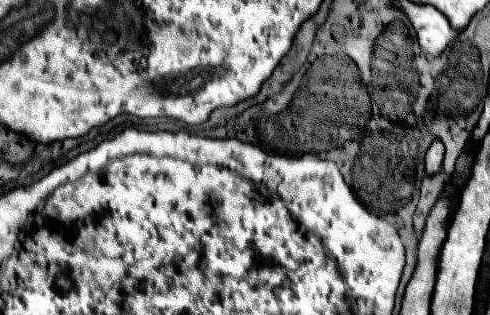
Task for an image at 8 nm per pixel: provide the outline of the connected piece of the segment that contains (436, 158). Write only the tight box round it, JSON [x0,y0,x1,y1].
[425,140,443,174]

